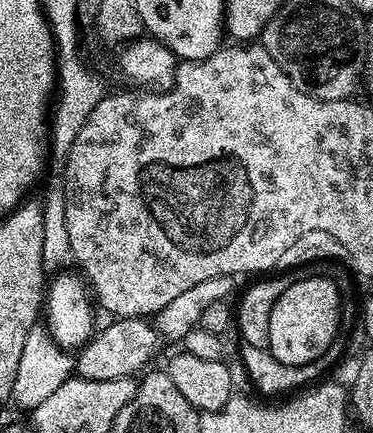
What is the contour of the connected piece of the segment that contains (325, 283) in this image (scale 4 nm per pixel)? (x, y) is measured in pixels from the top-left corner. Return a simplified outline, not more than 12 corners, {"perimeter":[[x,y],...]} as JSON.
{"perimeter":[[292,278],[269,313],[267,347],[303,367],[339,332],[340,293]]}

